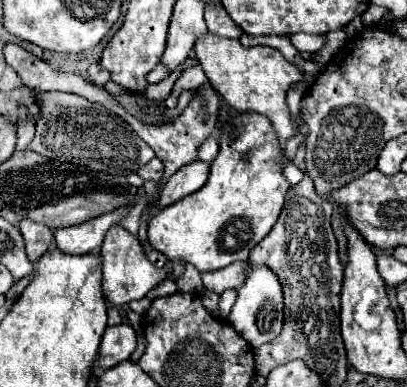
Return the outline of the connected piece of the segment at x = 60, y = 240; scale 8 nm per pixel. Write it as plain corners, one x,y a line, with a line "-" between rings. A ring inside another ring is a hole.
128,208
122,212
110,212
110,216
98,216
98,220
90,220
90,224
78,224
74,228
56,228
56,248
64,254
90,254
96,252
104,240
106,230
112,224
120,224
122,218
128,214

